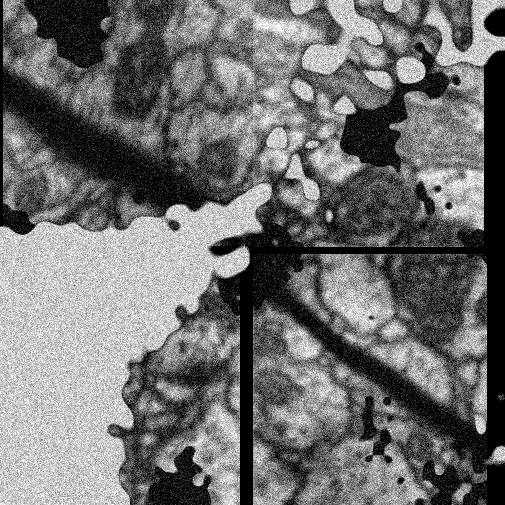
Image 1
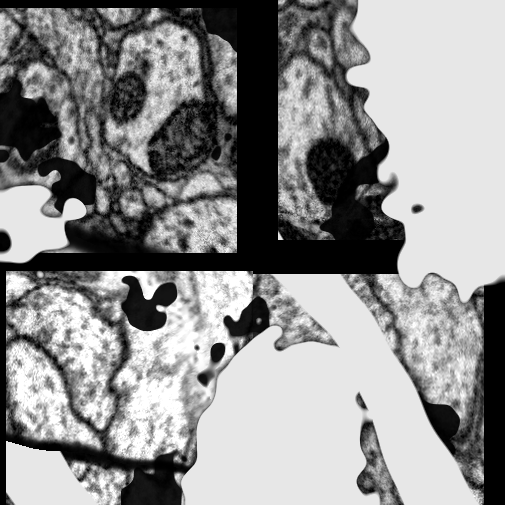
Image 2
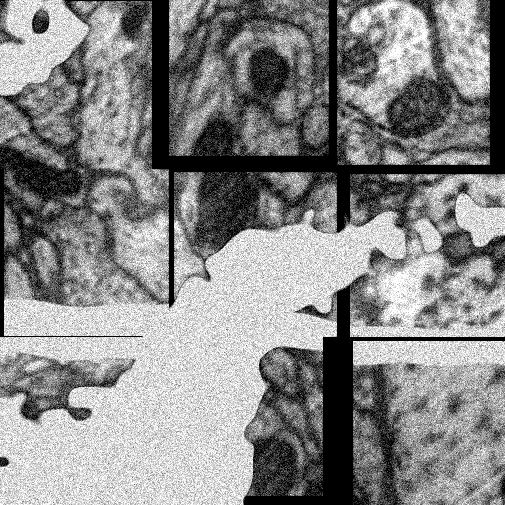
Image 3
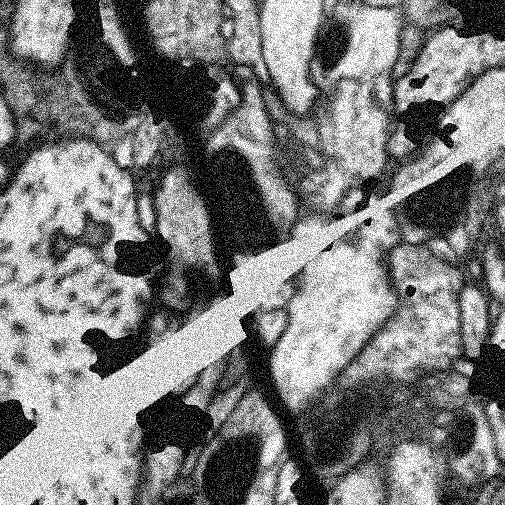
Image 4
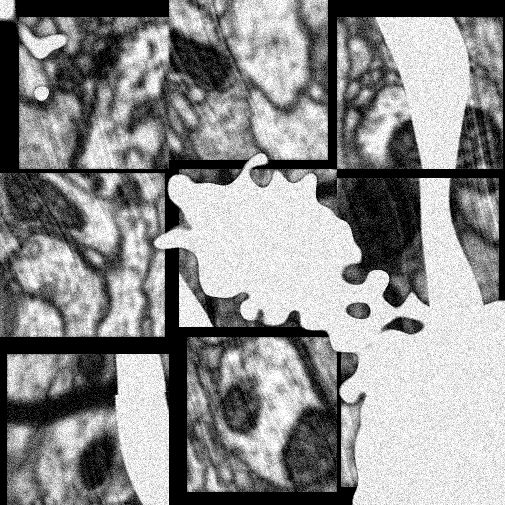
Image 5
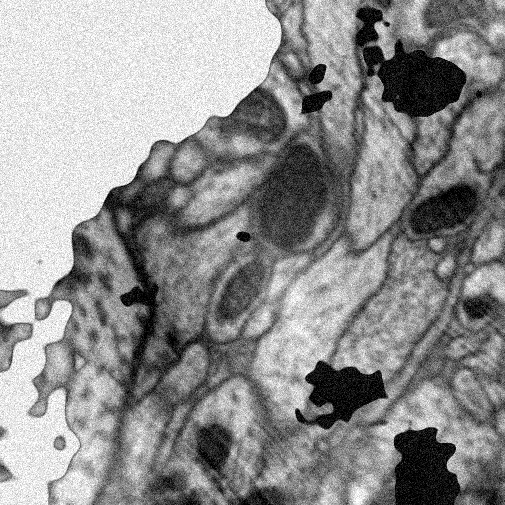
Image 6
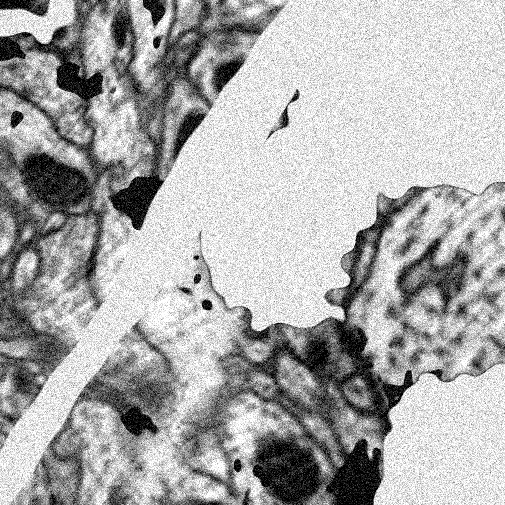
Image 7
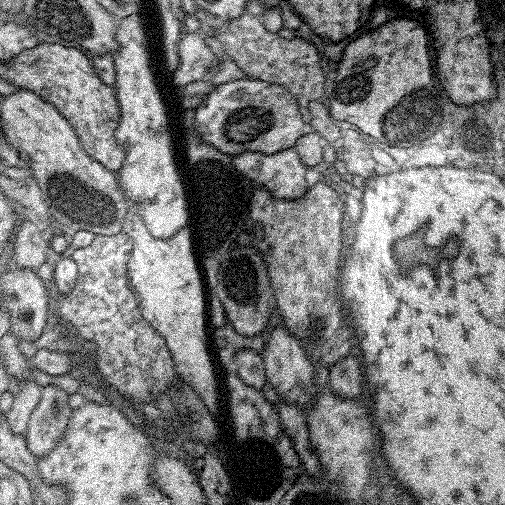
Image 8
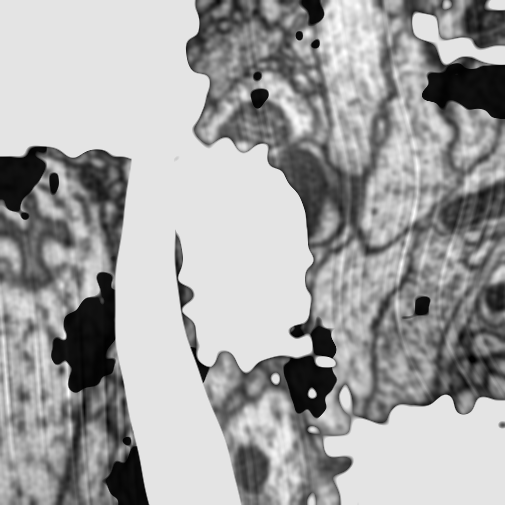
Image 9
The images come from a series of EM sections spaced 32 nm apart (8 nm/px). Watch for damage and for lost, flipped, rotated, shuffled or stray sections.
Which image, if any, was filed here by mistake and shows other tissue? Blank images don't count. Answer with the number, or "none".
1

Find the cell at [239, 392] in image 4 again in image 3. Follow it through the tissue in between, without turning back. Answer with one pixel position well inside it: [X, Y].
[292, 411]

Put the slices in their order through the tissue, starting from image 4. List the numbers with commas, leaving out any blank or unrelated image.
4, 3, 7, 8, 2, 6, 9, 5

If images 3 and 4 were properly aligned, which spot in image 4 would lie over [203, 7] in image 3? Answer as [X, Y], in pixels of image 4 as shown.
[265, 67]

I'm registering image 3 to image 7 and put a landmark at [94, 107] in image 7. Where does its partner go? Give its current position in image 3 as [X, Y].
[87, 112]

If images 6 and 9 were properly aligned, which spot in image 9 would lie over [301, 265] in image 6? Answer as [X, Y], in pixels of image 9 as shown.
[321, 260]

